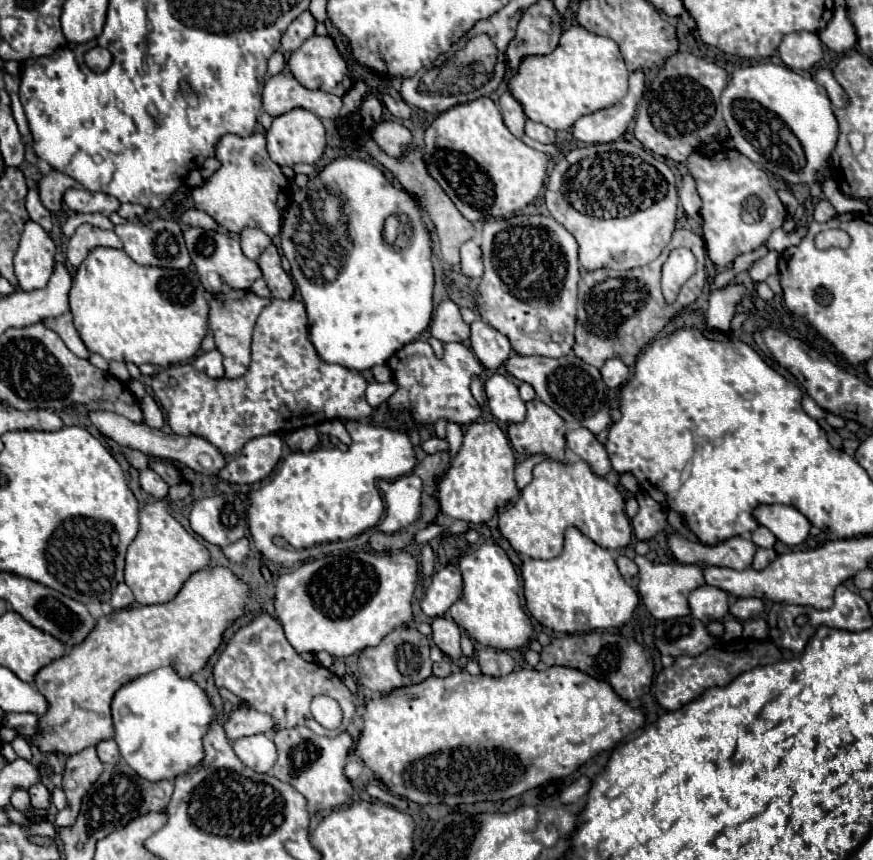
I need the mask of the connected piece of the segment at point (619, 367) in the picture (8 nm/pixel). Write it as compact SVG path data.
M607 360L605 362L605 366L601 368L601 376L603 376L603 382L609 386L609 388L613 388L613 390L617 390L617 388L621 388L623 386L623 382L627 382L627 378L629 378L629 368L621 362L621 360Z

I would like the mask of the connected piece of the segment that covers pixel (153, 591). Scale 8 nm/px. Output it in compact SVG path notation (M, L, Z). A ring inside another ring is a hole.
M165 502L147 504L139 510L139 532L125 556L125 584L139 604L163 604L173 600L183 582L209 563L209 550L167 512Z

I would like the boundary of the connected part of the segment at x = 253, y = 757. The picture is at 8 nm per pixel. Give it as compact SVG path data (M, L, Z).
M265 734L237 738L233 742L233 750L239 756L239 760L255 772L269 772L277 762L277 748L273 740Z

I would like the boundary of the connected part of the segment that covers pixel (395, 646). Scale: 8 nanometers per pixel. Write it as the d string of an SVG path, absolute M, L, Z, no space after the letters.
M399 626L391 634L387 634L379 642L379 646L365 648L359 654L359 682L377 694L389 694L395 688L419 684L429 676L431 676L429 640L415 628Z

